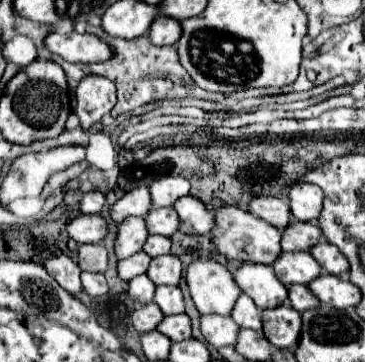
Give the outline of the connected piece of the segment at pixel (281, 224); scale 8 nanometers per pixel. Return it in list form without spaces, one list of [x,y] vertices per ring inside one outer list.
[[[256,197],[256,199],[252,199],[250,211],[256,213],[258,217],[262,217],[264,221],[274,225],[280,231],[284,231],[292,221],[290,207],[276,197]]]

